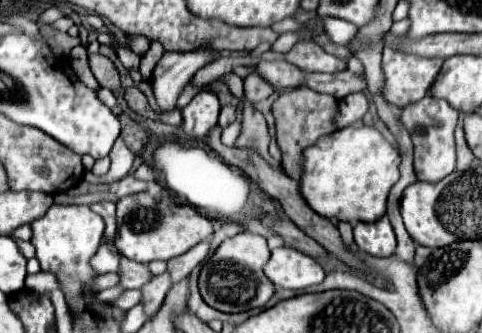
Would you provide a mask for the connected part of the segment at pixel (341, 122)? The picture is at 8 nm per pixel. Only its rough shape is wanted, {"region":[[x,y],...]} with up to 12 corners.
{"region":[[365,93],[341,99],[335,121],[339,127],[359,123],[369,109]]}

